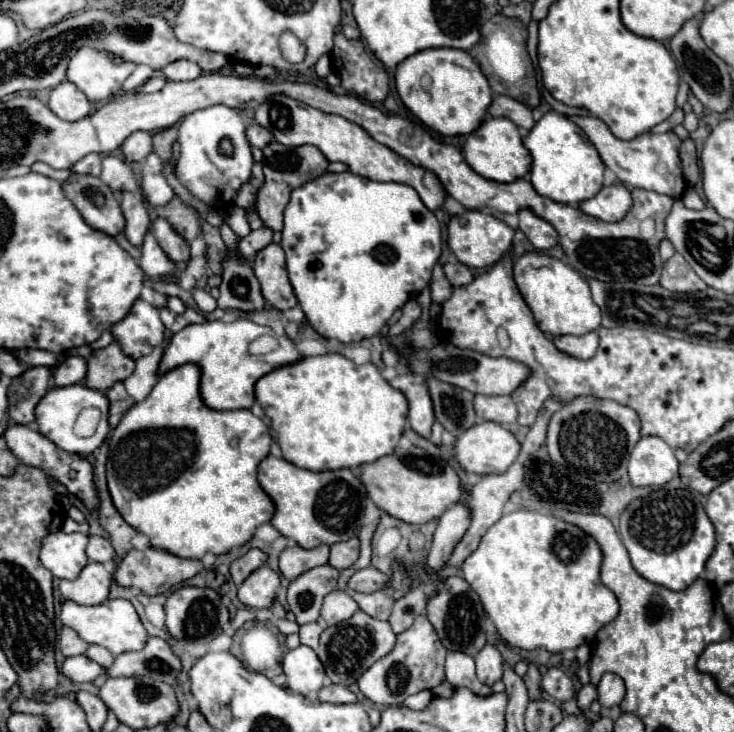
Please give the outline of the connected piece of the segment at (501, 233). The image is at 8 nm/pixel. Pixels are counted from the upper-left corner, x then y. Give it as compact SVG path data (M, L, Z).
M467 210L459 216L453 216L447 226L447 234L449 234L449 248L469 268L485 268L499 262L501 256L509 252L515 240L515 230L507 222L481 210Z

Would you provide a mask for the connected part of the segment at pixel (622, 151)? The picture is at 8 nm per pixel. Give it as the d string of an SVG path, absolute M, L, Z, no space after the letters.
M571 116L571 120L577 126L581 126L581 130L589 136L593 146L597 148L603 164L609 170L613 170L623 184L627 184L631 188L643 188L643 190L667 194L671 198L683 196L687 182L683 178L681 162L679 162L681 138L675 132L665 132L665 134L645 132L645 134L637 136L635 140L619 140L611 134L609 126L595 116Z

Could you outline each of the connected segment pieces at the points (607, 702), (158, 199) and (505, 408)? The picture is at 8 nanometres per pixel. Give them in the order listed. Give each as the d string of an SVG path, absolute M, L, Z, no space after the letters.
M605 674L601 682L597 684L597 694L599 694L599 702L603 708L619 706L625 696L625 684L621 682L617 674Z
M151 152L145 158L143 170L141 170L141 190L145 200L151 206L165 206L175 196L171 186L161 174L161 168L163 168L163 160L155 152Z
M475 396L475 412L479 420L491 420L499 424L517 422L517 406L509 396Z

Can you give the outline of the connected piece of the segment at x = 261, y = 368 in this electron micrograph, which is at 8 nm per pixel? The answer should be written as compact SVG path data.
M239 318L231 324L225 324L221 320L203 322L203 324L189 324L181 332L173 334L163 360L161 360L161 372L169 368L177 368L181 364L193 362L201 366L201 396L203 402L213 410L237 410L237 408L251 408L255 404L255 382L269 374L275 368L281 368L285 364L295 364L303 358L303 354L297 350L295 342L287 336L279 336L279 350L263 356L249 354L249 344L263 336L275 332L269 326L255 324L247 318Z

